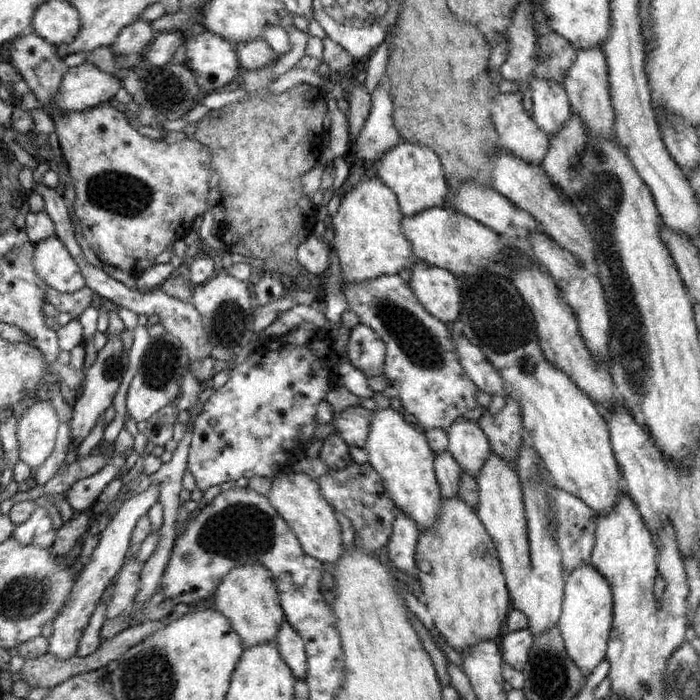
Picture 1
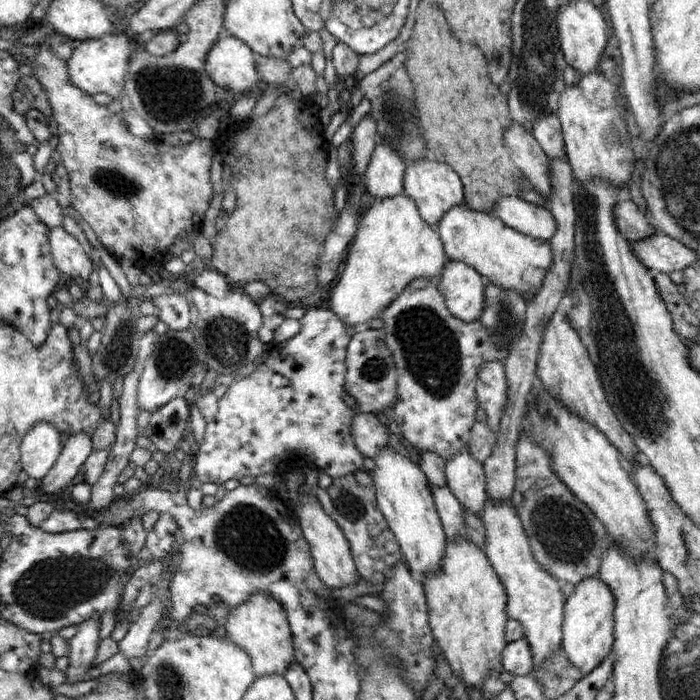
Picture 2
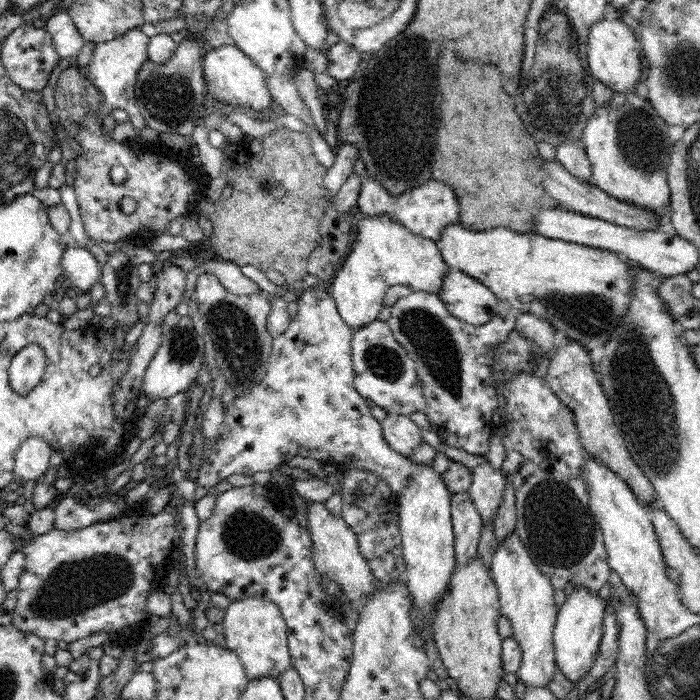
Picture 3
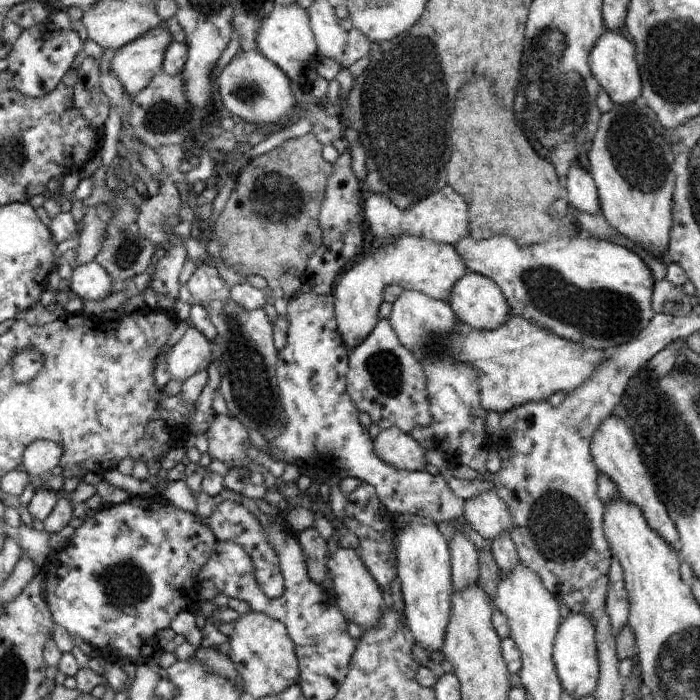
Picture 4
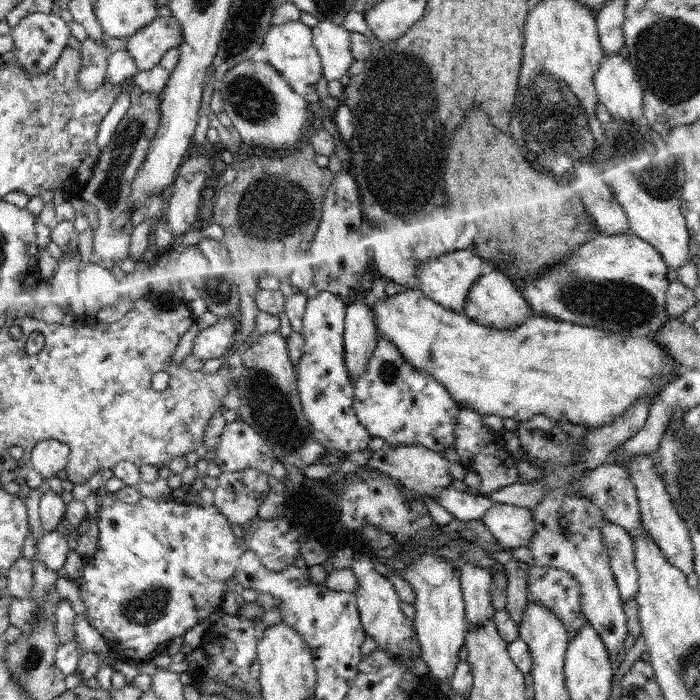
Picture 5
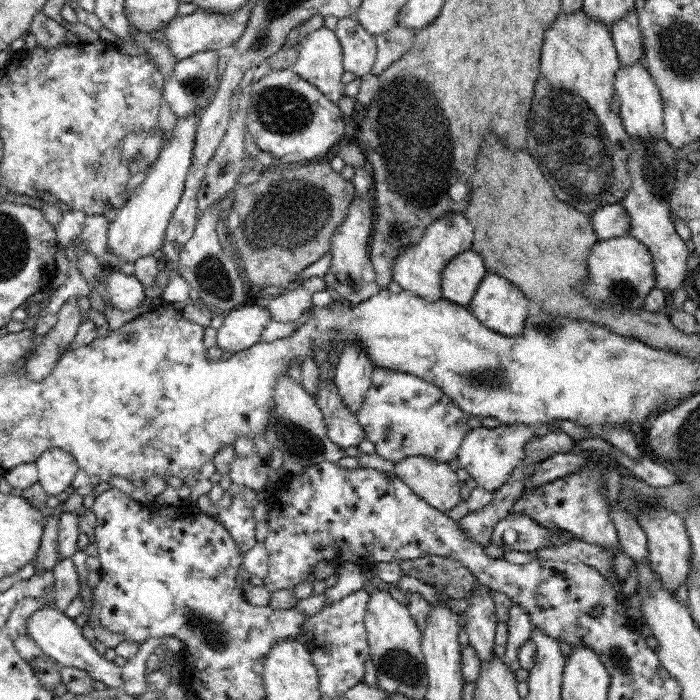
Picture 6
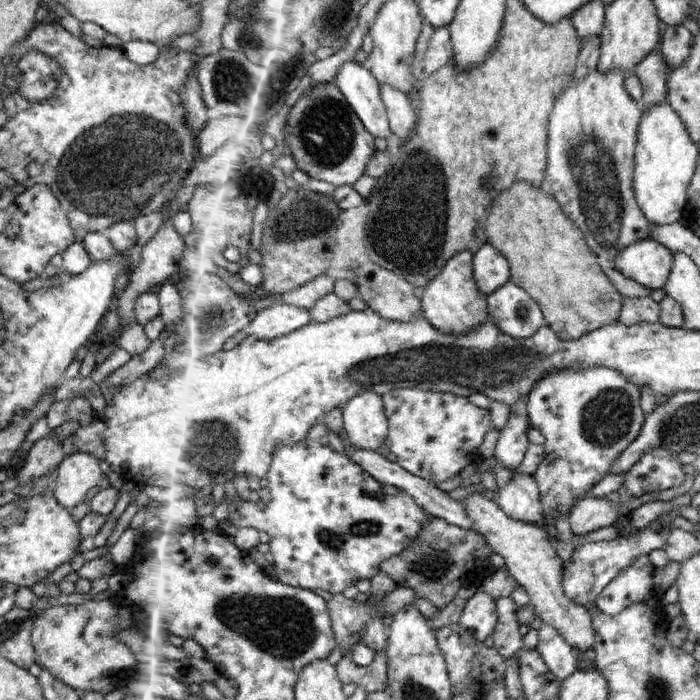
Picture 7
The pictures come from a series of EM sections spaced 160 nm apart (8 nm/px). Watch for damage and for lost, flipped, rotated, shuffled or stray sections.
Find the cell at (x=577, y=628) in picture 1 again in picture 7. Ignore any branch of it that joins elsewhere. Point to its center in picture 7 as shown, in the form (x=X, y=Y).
(x=585, y=696)

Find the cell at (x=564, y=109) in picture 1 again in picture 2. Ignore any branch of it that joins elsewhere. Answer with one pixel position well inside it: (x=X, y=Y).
(x=548, y=134)

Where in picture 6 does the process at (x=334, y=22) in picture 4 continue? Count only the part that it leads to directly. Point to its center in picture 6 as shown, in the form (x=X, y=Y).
(x=360, y=49)

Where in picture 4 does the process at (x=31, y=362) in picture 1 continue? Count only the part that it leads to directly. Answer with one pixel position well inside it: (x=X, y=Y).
(x=97, y=396)

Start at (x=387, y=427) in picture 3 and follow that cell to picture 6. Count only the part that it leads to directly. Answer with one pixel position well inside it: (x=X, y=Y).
(x=437, y=484)

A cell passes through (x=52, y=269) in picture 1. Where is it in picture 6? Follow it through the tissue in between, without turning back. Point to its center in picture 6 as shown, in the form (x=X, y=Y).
(x=126, y=292)

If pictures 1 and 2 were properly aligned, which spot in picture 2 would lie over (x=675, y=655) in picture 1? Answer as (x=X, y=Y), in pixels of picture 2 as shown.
(x=685, y=651)

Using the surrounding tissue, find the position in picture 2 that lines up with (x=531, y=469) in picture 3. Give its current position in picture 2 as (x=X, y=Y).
(x=527, y=479)

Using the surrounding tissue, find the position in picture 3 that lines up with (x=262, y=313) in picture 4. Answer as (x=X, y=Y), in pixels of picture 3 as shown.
(x=264, y=309)

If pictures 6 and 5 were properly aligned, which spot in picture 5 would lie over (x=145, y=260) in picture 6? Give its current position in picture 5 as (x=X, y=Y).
(x=133, y=260)

